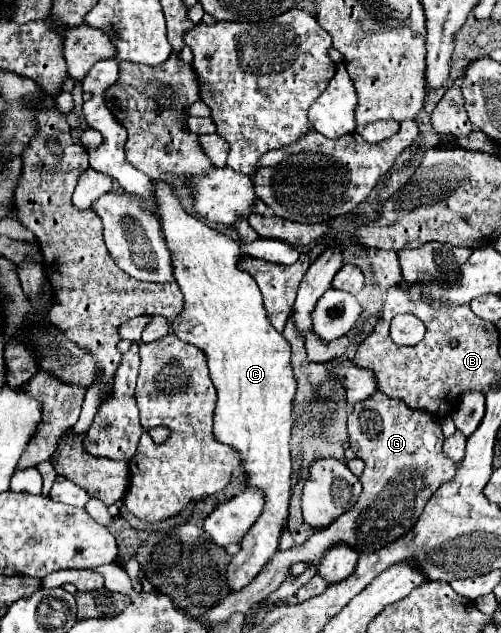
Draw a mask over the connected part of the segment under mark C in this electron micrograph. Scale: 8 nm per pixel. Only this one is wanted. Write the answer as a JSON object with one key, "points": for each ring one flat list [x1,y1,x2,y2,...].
{"points":[[153,182,155,184,155,198,157,198,157,216,163,228,163,236,167,240,167,246,171,250,171,262,173,262,173,274,175,280,183,292,183,312,171,322,173,332,189,342,195,344,205,356,207,356,207,366,209,366,209,376,211,382,215,384,217,390,217,406,213,414,213,436,221,444,227,444,229,448,235,448,241,456,241,464,245,468,245,482,247,488,261,490,265,496,265,506,247,532,243,540,239,542,241,550,231,558,227,564,227,586,231,592,245,588,263,568,269,564,273,554,277,552,281,532,287,526,287,516,289,516,289,498,291,498,291,448,289,448,289,438,291,438,291,408,293,408,293,396,295,396,295,374,291,368,291,346,279,334,263,308,261,292,255,284,255,280,247,272,237,270,237,260,239,260,239,244,225,236,223,232,205,226,197,218,189,216,179,200,173,196,173,188,167,182]]}

